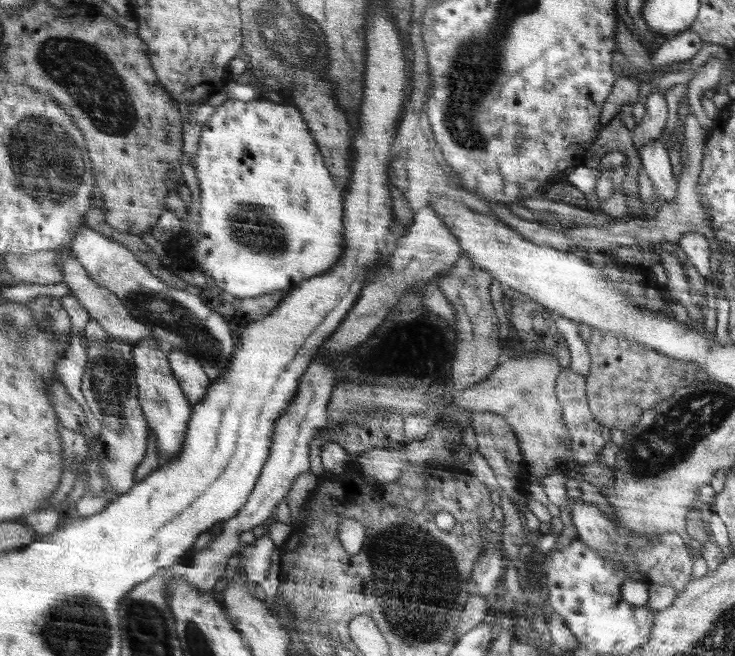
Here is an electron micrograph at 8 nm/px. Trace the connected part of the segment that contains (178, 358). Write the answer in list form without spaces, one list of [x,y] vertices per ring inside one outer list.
[[[174,348],[170,354],[170,365],[174,376],[182,384],[184,394],[187,394],[192,404],[200,402],[211,383],[202,365],[192,355],[178,348]]]

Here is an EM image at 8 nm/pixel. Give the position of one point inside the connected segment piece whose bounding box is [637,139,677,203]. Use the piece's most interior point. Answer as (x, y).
(654, 158)

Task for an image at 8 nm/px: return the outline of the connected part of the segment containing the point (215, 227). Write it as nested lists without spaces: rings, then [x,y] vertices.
[[[260,95],[252,102],[243,102],[234,98],[221,97],[215,103],[216,112],[206,120],[202,126],[198,150],[196,150],[195,173],[198,179],[198,188],[200,189],[200,220],[198,222],[197,239],[190,237],[188,230],[188,215],[183,220],[182,230],[176,240],[170,240],[166,244],[177,260],[177,264],[183,267],[190,267],[198,270],[205,276],[212,276],[216,284],[232,296],[238,298],[254,298],[262,294],[270,294],[276,290],[294,289],[303,281],[310,280],[312,277],[318,277],[322,273],[330,272],[334,266],[340,262],[346,243],[345,236],[345,218],[344,218],[344,194],[341,188],[338,188],[332,180],[331,171],[326,166],[326,160],[323,159],[322,152],[319,151],[319,145],[315,142],[314,135],[303,120],[303,116],[293,104],[276,104],[269,100],[267,95]]]

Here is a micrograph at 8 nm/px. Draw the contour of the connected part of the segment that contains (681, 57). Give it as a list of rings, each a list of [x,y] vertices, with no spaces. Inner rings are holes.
[[[686,30],[667,40],[650,55],[649,61],[654,66],[666,67],[673,63],[688,61],[703,46],[701,36],[692,30]]]

